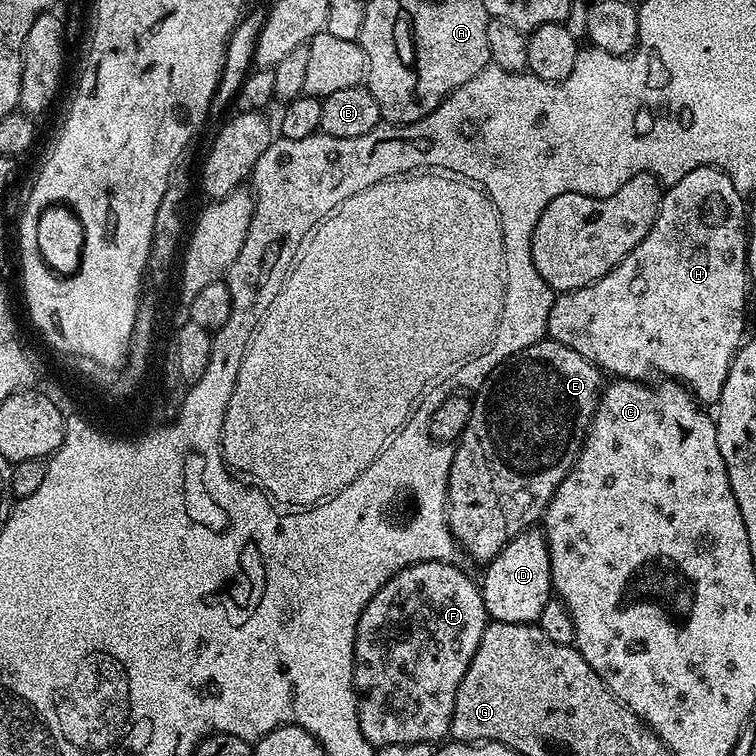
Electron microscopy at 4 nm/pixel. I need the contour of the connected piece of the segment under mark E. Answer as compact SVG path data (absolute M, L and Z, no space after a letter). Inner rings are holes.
M545 338L534 342L534 346L526 346L526 350L514 354L509 360L498 365L484 379L484 383L475 389L476 401L472 404L472 413L469 414L468 421L464 424L464 433L461 434L460 441L455 441L448 475L448 525L452 531L452 537L456 539L457 545L463 551L465 548L474 559L481 560L481 562L493 560L515 536L529 531L535 525L532 523L535 520L537 523L543 517L544 509L548 507L554 490L558 490L562 478L566 478L566 474L575 466L576 455L580 453L580 447L584 444L584 436L592 425L592 416L596 413L596 404L602 395L600 376L602 377L601 369L586 358L582 358L578 350L570 350L570 346L562 346L562 342Z

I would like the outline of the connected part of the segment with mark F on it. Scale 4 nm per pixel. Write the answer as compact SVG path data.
M439 560L403 568L370 598L370 602L366 602L366 610L362 610L358 618L354 642L358 722L362 734L373 746L414 742L435 745L451 733L458 686L474 658L474 650L478 650L478 642L482 642L484 628L490 623L480 584L456 566Z

